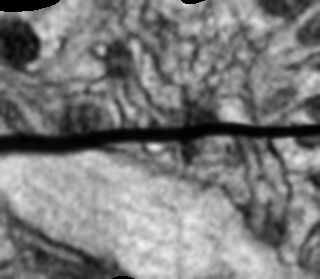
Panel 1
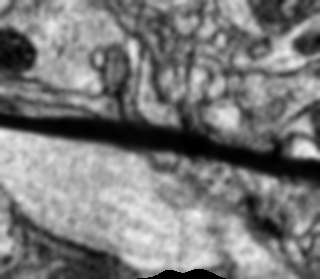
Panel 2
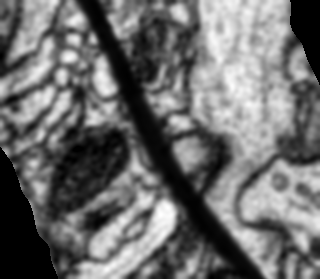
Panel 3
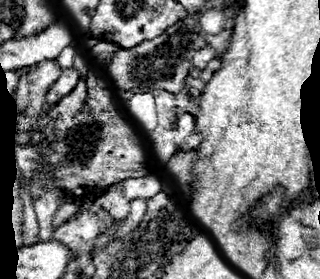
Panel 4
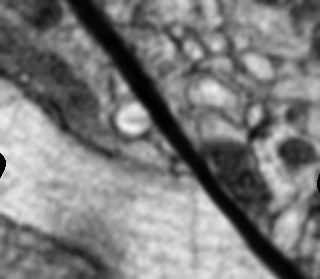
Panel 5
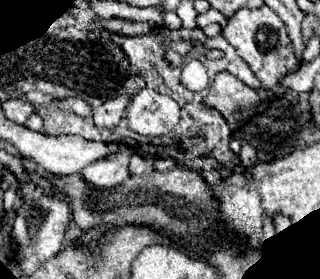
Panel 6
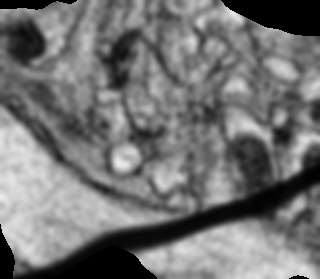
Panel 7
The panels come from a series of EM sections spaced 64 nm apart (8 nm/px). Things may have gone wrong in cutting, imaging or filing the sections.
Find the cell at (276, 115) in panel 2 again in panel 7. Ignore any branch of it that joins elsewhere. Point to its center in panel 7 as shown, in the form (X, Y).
(314, 86)

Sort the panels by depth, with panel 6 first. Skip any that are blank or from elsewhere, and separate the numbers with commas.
6, 3, 4, 5, 7, 1, 2

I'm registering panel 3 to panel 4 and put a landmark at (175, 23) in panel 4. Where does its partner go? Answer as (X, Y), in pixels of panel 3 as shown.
(147, 17)

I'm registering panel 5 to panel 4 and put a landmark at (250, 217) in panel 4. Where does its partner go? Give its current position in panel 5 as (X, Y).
(94, 226)

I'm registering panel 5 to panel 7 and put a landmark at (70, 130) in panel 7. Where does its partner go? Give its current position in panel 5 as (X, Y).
(78, 98)

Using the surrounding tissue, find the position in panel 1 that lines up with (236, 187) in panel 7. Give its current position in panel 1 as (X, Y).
(226, 147)

